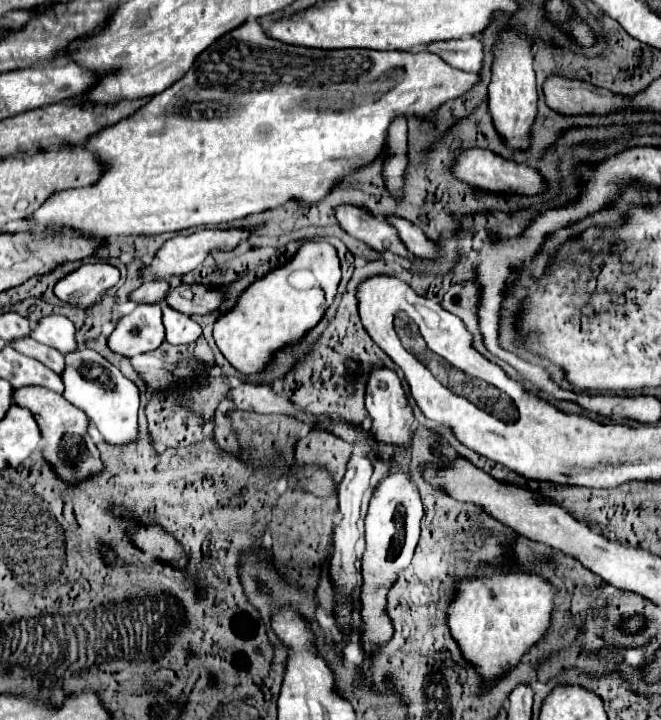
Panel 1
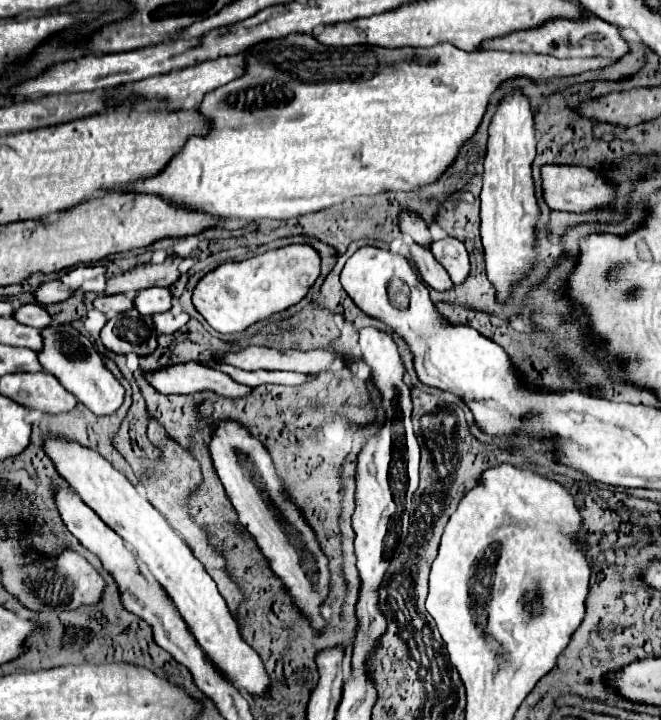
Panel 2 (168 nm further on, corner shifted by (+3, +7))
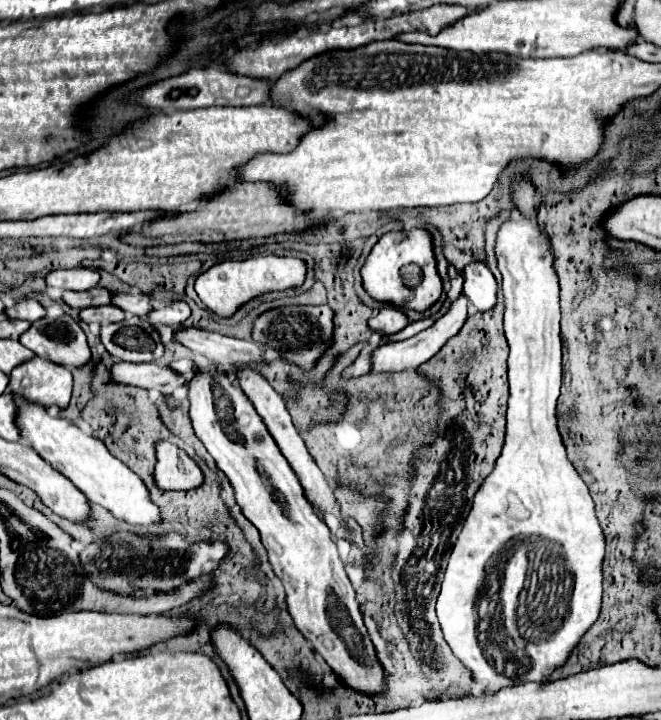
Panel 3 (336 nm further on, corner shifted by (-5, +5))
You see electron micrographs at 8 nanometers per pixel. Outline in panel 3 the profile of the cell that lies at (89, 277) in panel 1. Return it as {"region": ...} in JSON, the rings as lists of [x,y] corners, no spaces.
{"region":[[[58,269],[48,273],[46,283],[58,289],[72,289],[72,291],[88,291],[98,285],[98,271],[94,269]]]}

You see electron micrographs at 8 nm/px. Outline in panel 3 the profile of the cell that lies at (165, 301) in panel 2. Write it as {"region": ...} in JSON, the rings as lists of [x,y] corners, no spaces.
{"region":[[[114,291],[112,293],[112,305],[124,309],[124,313],[128,313],[128,315],[140,315],[140,317],[146,317],[152,311],[150,299],[144,293],[120,293],[120,291]]]}

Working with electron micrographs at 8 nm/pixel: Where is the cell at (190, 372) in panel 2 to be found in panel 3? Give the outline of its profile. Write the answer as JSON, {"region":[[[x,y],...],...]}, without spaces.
{"region":[[[124,361],[112,365],[110,381],[116,385],[156,389],[164,395],[170,395],[174,389],[184,385],[184,377],[174,373],[170,367],[164,367],[158,363],[132,365],[132,363],[124,363]]]}

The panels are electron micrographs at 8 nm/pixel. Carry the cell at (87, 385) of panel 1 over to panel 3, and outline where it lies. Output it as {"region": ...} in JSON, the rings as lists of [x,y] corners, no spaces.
{"region":[[[60,315],[58,319],[42,317],[34,321],[18,341],[38,357],[56,361],[68,369],[82,367],[90,361],[86,335],[70,315]]]}

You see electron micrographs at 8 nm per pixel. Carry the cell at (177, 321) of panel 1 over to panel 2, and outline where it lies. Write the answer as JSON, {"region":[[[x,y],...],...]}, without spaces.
{"region":[[[156,313],[154,315],[154,325],[158,333],[176,333],[190,321],[188,313]]]}

